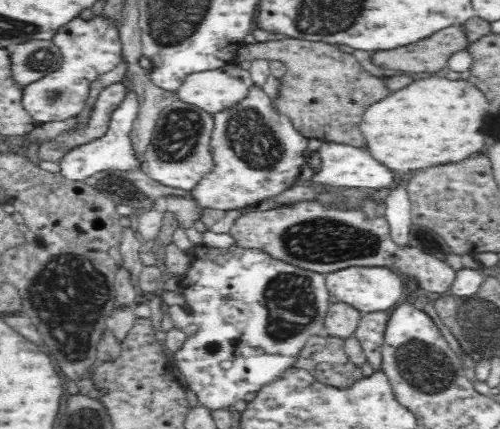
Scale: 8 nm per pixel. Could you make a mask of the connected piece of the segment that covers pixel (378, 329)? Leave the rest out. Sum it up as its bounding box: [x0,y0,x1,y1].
[352,312,389,368]

